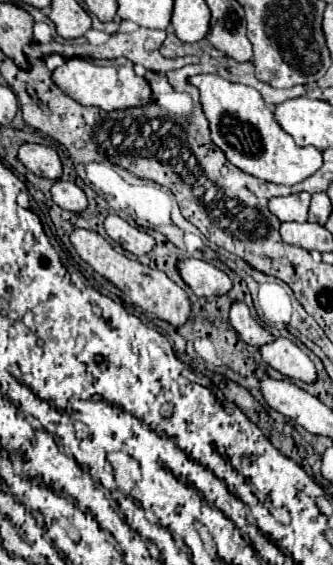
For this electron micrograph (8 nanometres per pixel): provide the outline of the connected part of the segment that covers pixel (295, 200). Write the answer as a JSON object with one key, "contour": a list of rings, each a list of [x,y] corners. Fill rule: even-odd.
{"contour":[[[306,191],[268,199],[270,213],[274,213],[280,221],[304,223],[308,217],[308,205],[310,205],[310,193],[306,193]]]}

